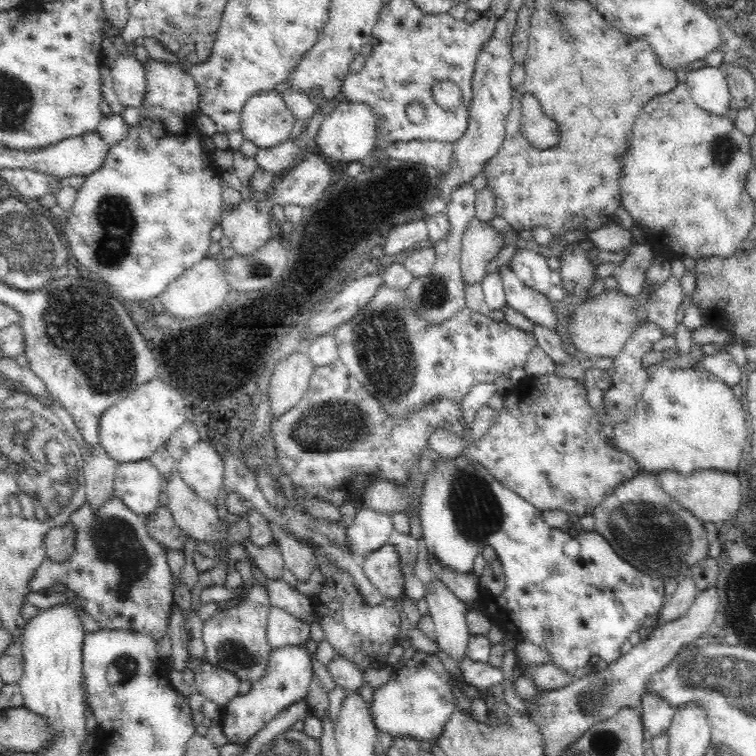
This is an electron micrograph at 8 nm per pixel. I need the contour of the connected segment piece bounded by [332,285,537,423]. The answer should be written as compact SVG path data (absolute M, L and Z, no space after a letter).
M385 285L378 288L378 292L370 298L370 302L355 314L348 322L337 326L332 330L335 339L337 340L339 359L349 368L350 374L354 376L360 384L363 384L364 388L370 392L372 396L381 404L381 407L386 411L386 415L389 415L392 419L399 420L400 423L408 423L413 416L416 415L418 410L424 410L426 406L432 403L437 403L438 400L446 399L459 405L461 409L462 400L465 399L466 394L470 392L470 389L474 384L479 382L494 382L496 378L501 375L507 375L511 370L515 368L522 368L527 361L529 352L535 347L537 340L533 333L528 333L516 326L508 325L508 323L494 321L488 315L481 314L480 312L470 311L466 308L456 312L450 320L444 320L442 324L428 324L423 318L418 318L416 313L411 307L413 304L407 302L404 290L392 290Z

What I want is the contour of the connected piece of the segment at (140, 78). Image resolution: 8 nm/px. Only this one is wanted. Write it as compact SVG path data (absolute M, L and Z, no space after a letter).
M119 55L110 69L119 103L124 107L142 107L147 88L144 65L134 55Z

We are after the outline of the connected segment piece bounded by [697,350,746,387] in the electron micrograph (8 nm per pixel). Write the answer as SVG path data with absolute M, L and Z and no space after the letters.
M718 350L713 354L704 353L698 360L697 366L711 372L730 387L742 382L742 376L746 370L736 365L727 350Z

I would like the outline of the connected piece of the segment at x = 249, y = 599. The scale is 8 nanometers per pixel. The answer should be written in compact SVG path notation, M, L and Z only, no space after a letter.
M255 564L252 566L252 574L256 583L249 590L248 596L238 605L218 610L214 616L207 617L202 629L206 662L231 669L237 673L238 679L249 679L251 684L263 675L272 652L266 640L267 618L272 608L266 586L269 578Z

